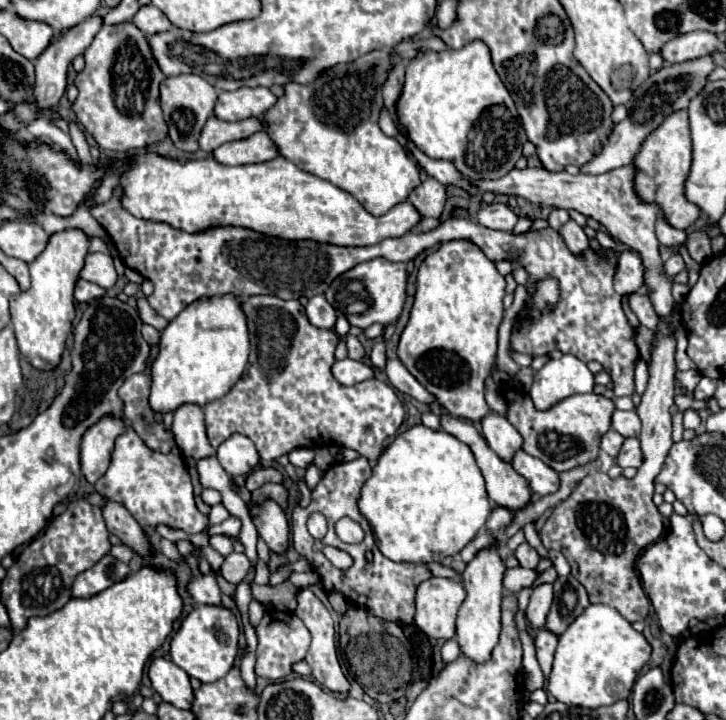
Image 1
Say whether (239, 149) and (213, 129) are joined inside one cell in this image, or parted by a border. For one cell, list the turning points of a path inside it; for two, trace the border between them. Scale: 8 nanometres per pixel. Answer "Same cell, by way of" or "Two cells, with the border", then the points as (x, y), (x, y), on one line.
Two cells, with the border (213, 153), (216, 148), (219, 148), (226, 142), (243, 140), (248, 138), (248, 136), (252, 136), (254, 132), (263, 130)

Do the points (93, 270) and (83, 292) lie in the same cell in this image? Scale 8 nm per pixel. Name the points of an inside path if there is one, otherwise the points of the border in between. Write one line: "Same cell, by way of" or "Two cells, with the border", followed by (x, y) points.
Two cells, with the border (79, 278), (83, 278), (88, 282), (93, 282), (94, 284), (97, 284), (98, 286), (107, 289)

